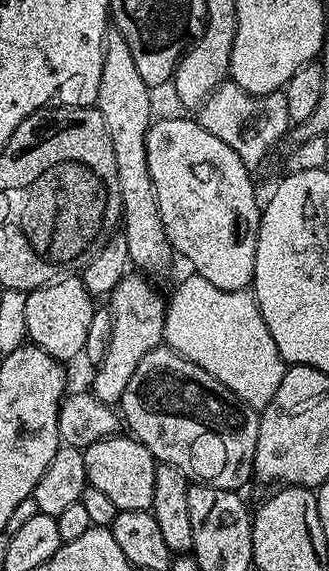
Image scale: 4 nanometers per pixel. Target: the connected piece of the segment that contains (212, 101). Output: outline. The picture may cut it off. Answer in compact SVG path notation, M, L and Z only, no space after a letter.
M231 79L209 96L198 112L197 120L211 135L215 135L215 139L223 139L223 143L243 159L250 171L264 163L265 156L276 147L277 140L284 138L291 128L284 92L265 93L261 97L251 95Z

